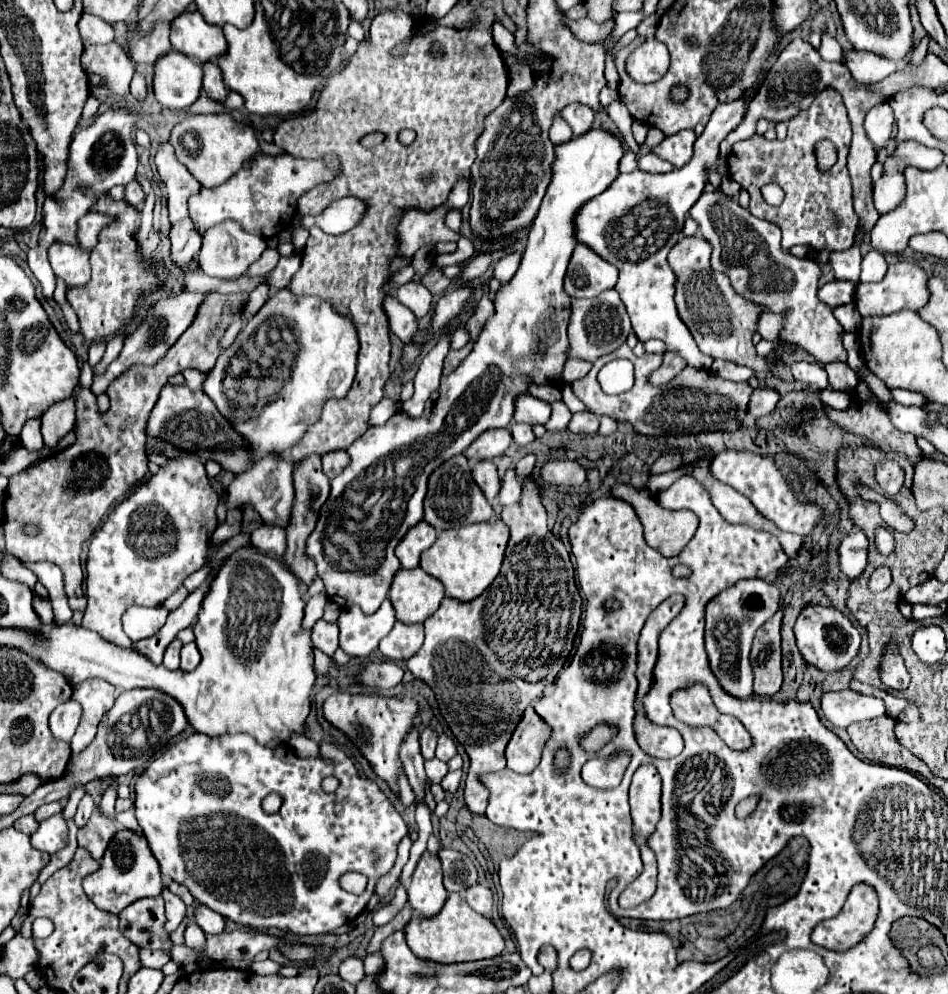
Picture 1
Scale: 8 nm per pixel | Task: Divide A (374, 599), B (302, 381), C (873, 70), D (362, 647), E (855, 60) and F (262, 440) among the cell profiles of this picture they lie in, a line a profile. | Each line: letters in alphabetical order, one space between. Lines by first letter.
A
B F
C E
D

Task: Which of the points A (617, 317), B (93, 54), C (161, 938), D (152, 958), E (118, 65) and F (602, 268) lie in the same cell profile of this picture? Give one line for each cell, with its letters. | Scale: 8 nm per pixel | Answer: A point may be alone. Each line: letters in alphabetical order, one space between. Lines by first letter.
A
B E
C
D
F

